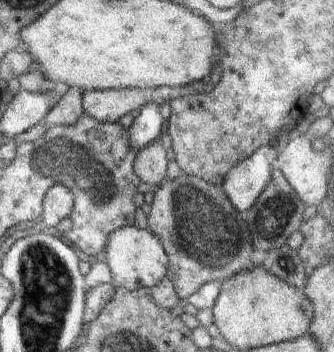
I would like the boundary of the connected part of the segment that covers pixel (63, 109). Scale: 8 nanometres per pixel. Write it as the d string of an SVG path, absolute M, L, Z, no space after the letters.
M75 87L69 90L58 99L55 106L51 108L49 114L44 118L45 126L73 126L78 119L85 114L83 108L82 91Z

